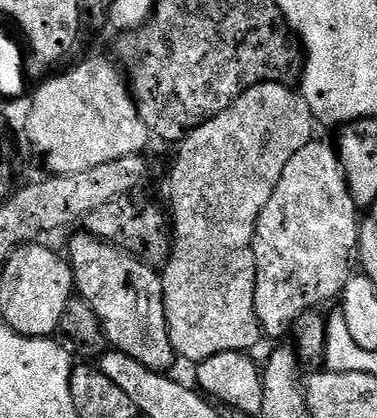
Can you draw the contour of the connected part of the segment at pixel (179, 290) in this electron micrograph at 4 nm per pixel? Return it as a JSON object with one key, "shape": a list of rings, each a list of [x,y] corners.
{"shape":[[[268,81],[251,87],[207,123],[195,127],[176,146],[177,159],[169,173],[169,205],[173,247],[169,262],[160,270],[163,287],[163,307],[169,324],[173,352],[190,363],[211,359],[223,351],[244,353],[263,338],[263,330],[255,315],[255,251],[253,236],[259,215],[267,207],[267,199],[275,192],[279,175],[287,167],[295,151],[314,140],[315,122],[311,107],[296,88]]]}

